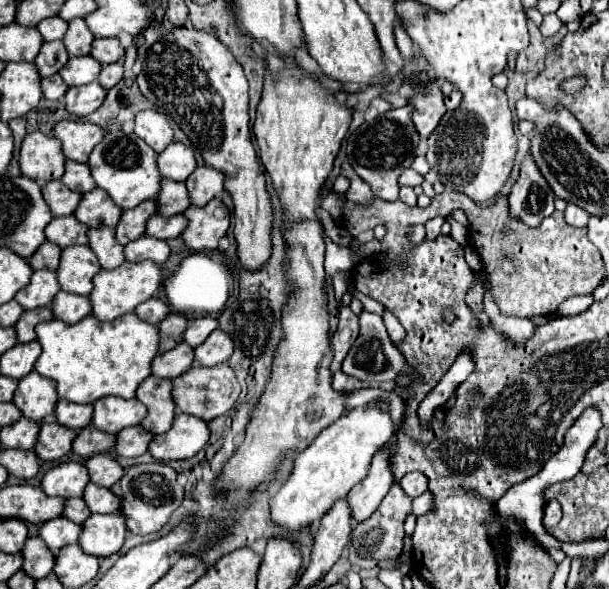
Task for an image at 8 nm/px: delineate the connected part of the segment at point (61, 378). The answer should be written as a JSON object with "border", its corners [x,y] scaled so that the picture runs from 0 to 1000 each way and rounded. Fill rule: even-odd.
{"border":[[[222,531],[192,538],[189,545],[159,545],[140,538],[113,552],[103,545],[64,548],[57,555],[61,579],[71,589],[57,630],[94,650],[94,671],[117,684],[153,684],[176,671],[218,677],[225,654],[248,633],[248,613],[258,603],[261,559],[241,552]]]}

